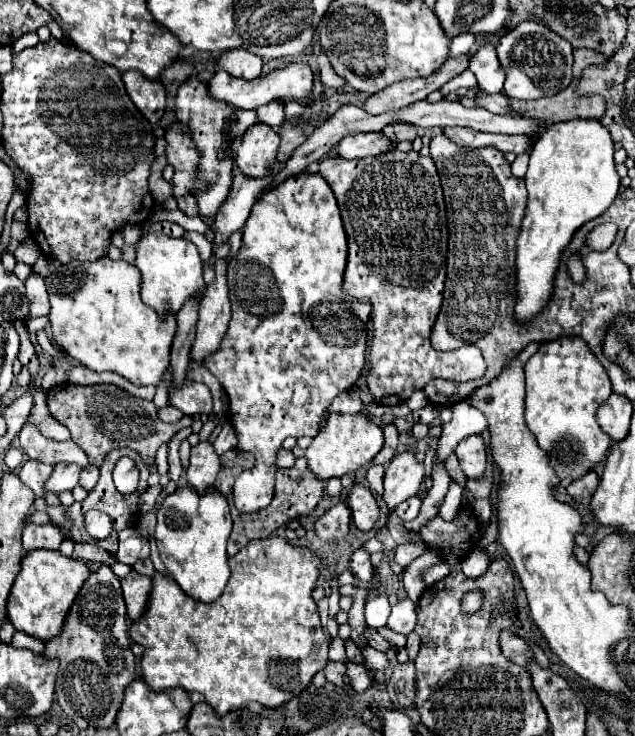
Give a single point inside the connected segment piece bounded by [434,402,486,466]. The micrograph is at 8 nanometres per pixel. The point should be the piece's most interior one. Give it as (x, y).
(466, 420)

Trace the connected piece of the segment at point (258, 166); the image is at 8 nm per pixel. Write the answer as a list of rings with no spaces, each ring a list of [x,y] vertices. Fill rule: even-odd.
[[[258,122],[246,130],[240,138],[240,146],[236,152],[236,166],[252,178],[266,176],[276,164],[276,150],[280,144],[280,136],[272,130],[272,126]]]

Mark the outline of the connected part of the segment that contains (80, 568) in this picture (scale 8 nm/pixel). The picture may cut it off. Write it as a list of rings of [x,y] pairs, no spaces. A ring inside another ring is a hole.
[[[34,550],[34,554],[24,554],[20,562],[18,578],[12,584],[8,604],[6,604],[8,620],[20,632],[26,632],[44,642],[50,640],[60,632],[64,618],[80,586],[88,576],[90,576],[90,570],[86,562],[64,556],[58,550]]]

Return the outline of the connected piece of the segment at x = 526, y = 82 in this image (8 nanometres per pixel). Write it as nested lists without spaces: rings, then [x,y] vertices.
[[[522,22],[516,28],[506,30],[496,44],[496,52],[506,72],[504,94],[510,98],[536,100],[542,96],[554,96],[572,82],[574,56],[570,42],[536,22]]]

